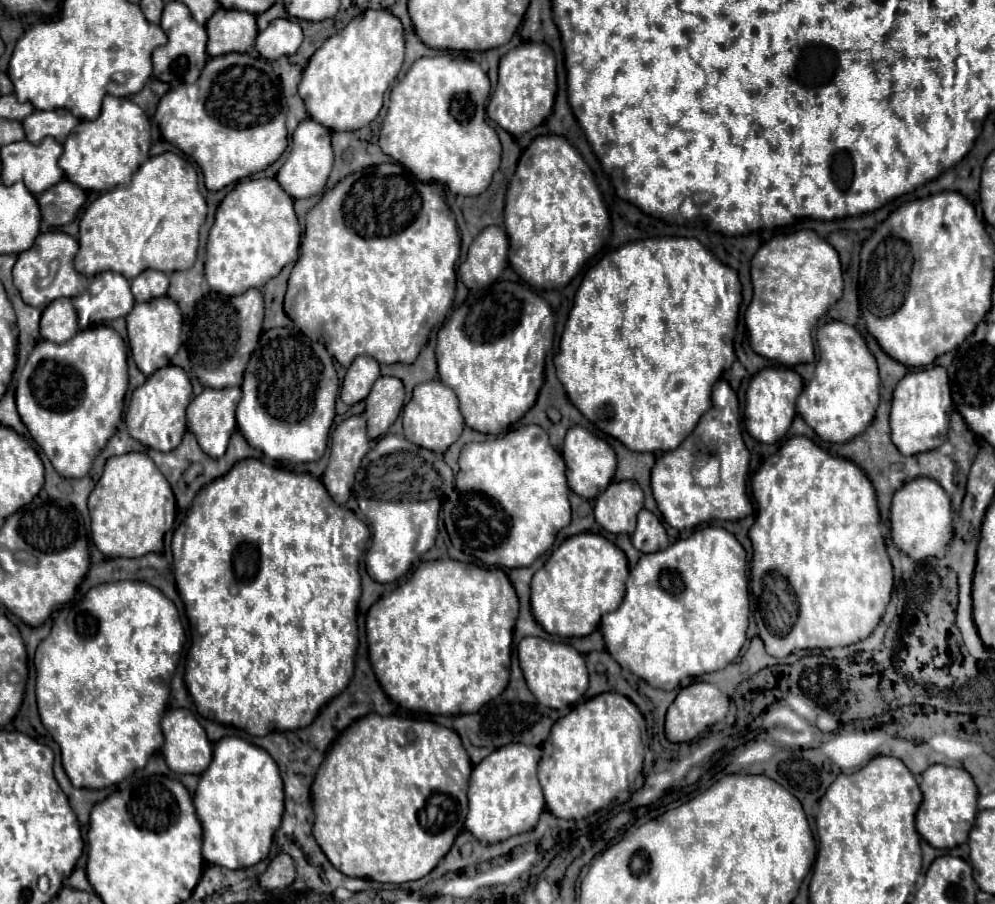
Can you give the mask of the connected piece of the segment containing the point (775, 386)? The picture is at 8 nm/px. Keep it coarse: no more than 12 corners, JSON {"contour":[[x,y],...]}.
{"contour":[[765,367],[747,389],[745,429],[781,439],[795,417],[803,379]]}

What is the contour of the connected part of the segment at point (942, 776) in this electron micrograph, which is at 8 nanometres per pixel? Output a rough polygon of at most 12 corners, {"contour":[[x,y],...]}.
{"contour":[[965,769],[921,775],[919,835],[937,849],[963,845],[979,793]]}

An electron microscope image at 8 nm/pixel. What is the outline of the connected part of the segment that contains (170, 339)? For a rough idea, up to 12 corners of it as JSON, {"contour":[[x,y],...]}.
{"contour":[[169,297],[127,315],[133,359],[151,375],[181,345],[181,311]]}

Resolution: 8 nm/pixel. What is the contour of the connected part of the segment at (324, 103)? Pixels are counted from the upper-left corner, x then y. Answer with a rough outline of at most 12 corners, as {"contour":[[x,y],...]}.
{"contour":[[367,9],[299,83],[331,131],[369,125],[403,65],[403,25]]}

